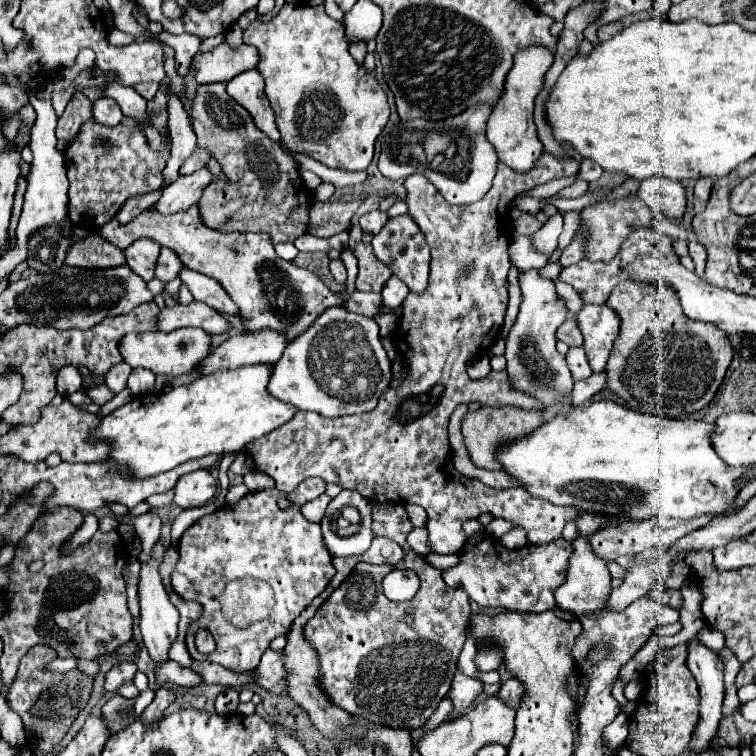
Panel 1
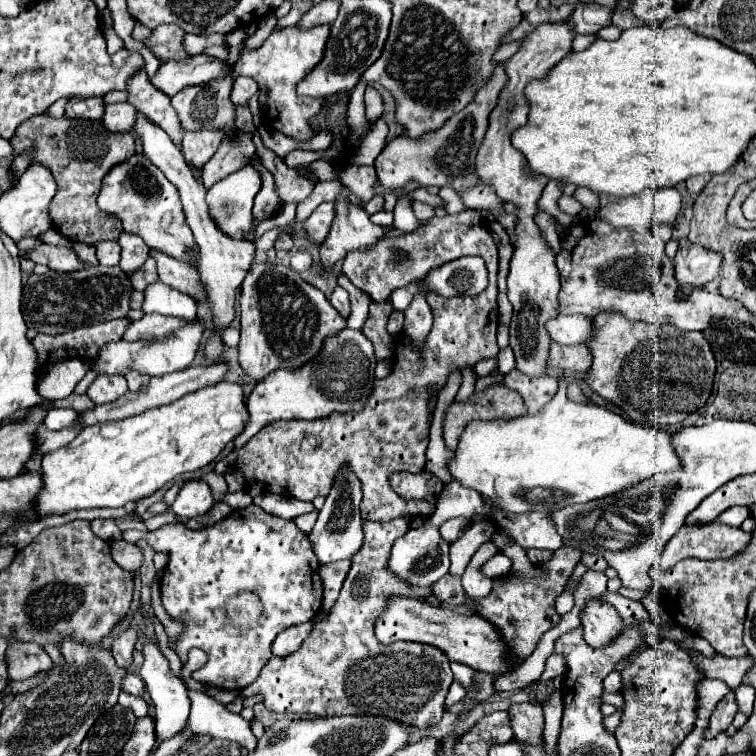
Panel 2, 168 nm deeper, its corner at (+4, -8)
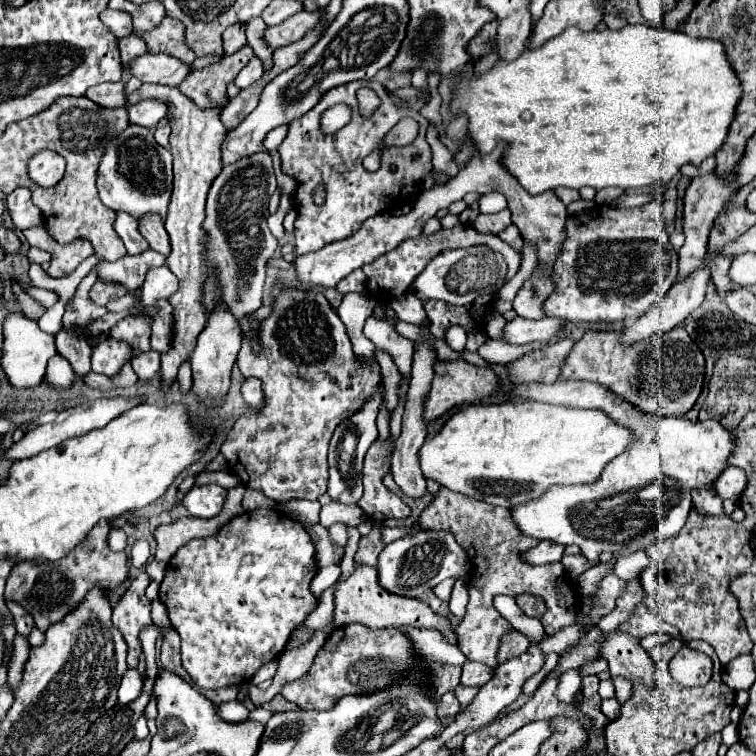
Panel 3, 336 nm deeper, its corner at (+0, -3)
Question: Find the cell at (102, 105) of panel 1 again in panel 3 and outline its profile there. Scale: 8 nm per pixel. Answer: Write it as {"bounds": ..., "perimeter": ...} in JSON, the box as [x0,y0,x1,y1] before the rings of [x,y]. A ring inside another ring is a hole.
{"bounds":[127,99,169,127],"perimeter":[[[145,99],[135,105],[127,105],[129,121],[137,123],[141,127],[157,127],[157,123],[167,115],[169,105],[161,99]]]}

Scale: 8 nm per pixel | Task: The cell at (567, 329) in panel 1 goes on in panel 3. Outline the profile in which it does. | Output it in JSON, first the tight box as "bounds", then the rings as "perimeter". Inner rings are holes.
{"bounds":[507,337,573,383],"perimeter":[[[563,337],[557,343],[551,343],[549,347],[541,351],[531,351],[517,361],[507,365],[509,381],[511,383],[527,383],[527,381],[539,381],[539,383],[553,383],[559,379],[561,363],[565,361],[565,355],[569,355],[573,347],[573,341]]]}

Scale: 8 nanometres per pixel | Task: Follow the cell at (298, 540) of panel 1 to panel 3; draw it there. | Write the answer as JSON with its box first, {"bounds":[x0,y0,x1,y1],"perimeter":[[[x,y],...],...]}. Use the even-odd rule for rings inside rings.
{"bounds":[159,509,317,689],"perimeter":[[[257,509],[231,519],[215,537],[193,539],[169,561],[159,597],[167,607],[171,625],[181,635],[183,667],[201,689],[221,689],[243,685],[259,667],[279,657],[291,637],[291,629],[301,625],[315,609],[317,599],[309,585],[317,575],[315,545],[309,533],[277,509]]]}

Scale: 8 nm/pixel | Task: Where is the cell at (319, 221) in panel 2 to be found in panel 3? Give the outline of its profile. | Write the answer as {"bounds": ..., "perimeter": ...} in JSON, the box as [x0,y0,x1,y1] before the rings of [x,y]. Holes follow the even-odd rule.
{"bounds":[279,79,433,257],"perimeter":[[[373,79],[359,81],[359,83],[345,83],[345,85],[329,89],[329,93],[323,93],[321,101],[309,113],[305,113],[301,119],[295,119],[289,125],[289,131],[283,139],[283,143],[279,145],[281,169],[283,169],[283,173],[287,173],[291,179],[297,181],[297,189],[291,197],[293,207],[299,215],[295,221],[295,239],[297,239],[295,255],[301,257],[305,253],[319,251],[321,247],[325,247],[333,241],[347,239],[353,233],[357,233],[369,217],[373,217],[377,213],[393,211],[393,209],[401,207],[403,203],[411,201],[421,191],[421,181],[425,179],[425,175],[429,175],[433,171],[431,147],[425,139],[427,127],[429,127],[429,121],[419,111],[409,109],[409,107],[397,107],[391,101],[385,87]],[[361,87],[371,87],[381,97],[381,107],[377,109],[377,115],[371,117],[371,121],[365,121],[357,109],[355,95],[357,95],[357,89],[361,89]],[[335,103],[345,103],[351,107],[351,111],[353,111],[351,121],[337,133],[323,135],[321,125],[319,125],[321,113]],[[403,117],[413,117],[419,123],[417,139],[407,147],[391,147],[391,155],[383,155],[379,171],[375,171],[375,173],[365,171],[365,167],[361,165],[365,155],[371,153],[381,143],[385,133],[389,129],[393,129],[393,125],[397,125]],[[417,153],[423,155],[423,163],[413,163],[413,157]],[[321,183],[327,189],[327,199],[325,199],[325,205],[315,205],[311,195],[313,195],[315,187]]]}

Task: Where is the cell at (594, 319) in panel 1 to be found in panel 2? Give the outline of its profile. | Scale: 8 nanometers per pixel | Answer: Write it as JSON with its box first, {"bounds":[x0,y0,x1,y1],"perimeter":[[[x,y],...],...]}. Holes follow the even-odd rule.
{"bounds":[549,314,595,344],"perimeter":[[[581,314],[557,316],[557,320],[549,322],[551,340],[559,344],[581,344],[595,336],[593,330],[595,330],[593,320]]]}

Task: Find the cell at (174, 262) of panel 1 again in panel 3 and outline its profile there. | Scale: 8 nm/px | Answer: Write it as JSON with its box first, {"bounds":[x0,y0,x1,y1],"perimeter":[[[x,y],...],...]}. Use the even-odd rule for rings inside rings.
{"bounds":[97,249,165,293],"perimeter":[[[147,249],[139,255],[125,255],[113,263],[101,261],[97,265],[97,277],[105,283],[119,283],[127,291],[135,293],[137,289],[141,289],[141,283],[145,281],[147,271],[163,263],[165,263],[165,255],[153,249]]]}

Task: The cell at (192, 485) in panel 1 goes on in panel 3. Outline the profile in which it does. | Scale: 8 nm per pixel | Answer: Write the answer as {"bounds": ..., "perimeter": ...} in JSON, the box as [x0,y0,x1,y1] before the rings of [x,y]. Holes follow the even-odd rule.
{"bounds":[183,485,227,517],"perimeter":[[[195,485],[183,499],[185,509],[193,517],[215,517],[221,513],[227,497],[227,489],[219,485]]]}

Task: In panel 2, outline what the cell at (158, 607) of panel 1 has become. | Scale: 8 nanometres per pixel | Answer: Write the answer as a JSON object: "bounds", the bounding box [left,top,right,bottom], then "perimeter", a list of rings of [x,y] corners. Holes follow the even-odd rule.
{"bounds":[139,638,189,742],"perimeter":[[[147,638],[145,646],[143,646],[143,656],[145,656],[145,662],[141,666],[139,676],[145,680],[147,690],[155,702],[155,708],[157,708],[157,716],[155,716],[157,742],[163,742],[163,740],[171,738],[173,734],[177,734],[185,726],[187,716],[189,716],[189,696],[187,696],[185,684],[171,672],[169,660],[161,652],[161,646],[157,642],[153,642],[153,638]]]}

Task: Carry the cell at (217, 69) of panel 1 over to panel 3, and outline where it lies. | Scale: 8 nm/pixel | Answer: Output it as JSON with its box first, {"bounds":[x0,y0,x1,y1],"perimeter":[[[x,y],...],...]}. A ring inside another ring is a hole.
{"bounds":[129,55,191,87],"perimeter":[[[141,55],[129,63],[129,73],[139,77],[143,83],[161,83],[169,87],[177,87],[185,75],[189,75],[191,67],[185,67],[181,61],[171,55]]]}

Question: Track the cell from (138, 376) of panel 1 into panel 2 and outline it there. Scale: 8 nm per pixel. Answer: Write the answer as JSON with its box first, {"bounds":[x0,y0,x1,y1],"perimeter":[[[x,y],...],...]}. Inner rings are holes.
{"bounds":[125,372,149,392],"perimeter":[[[129,372],[125,378],[129,382],[131,392],[139,392],[141,388],[145,388],[149,384],[149,376],[141,376],[139,372]]]}

